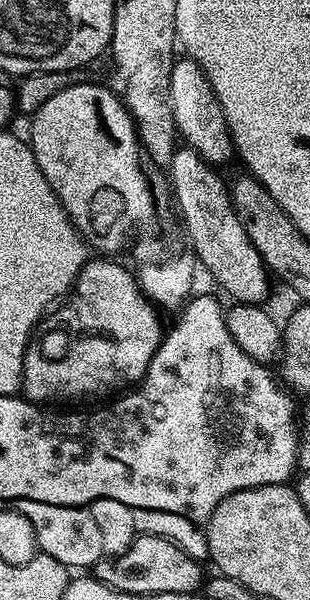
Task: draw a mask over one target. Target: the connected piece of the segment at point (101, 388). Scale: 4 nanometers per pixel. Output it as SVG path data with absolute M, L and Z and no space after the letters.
M107 256L92 257L80 272L70 297L56 305L35 327L23 361L22 397L36 404L55 404L51 402L95 398L98 394L114 395L134 387L142 382L163 340L165 326L159 323L159 317L160 311L144 296L132 271L130 274L119 260Z

